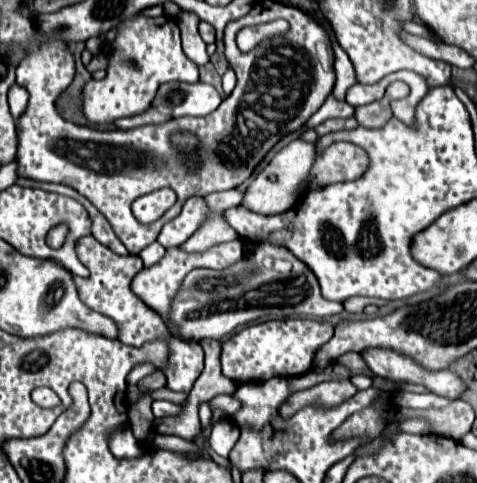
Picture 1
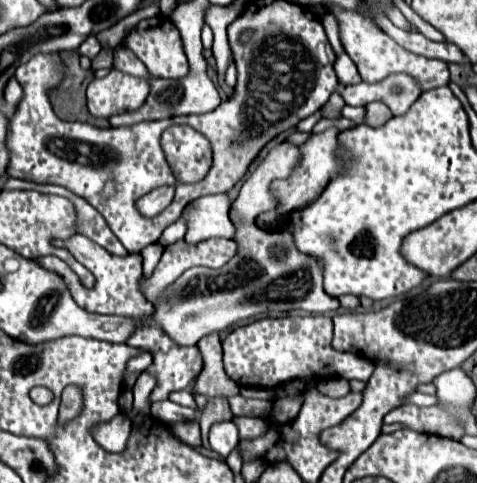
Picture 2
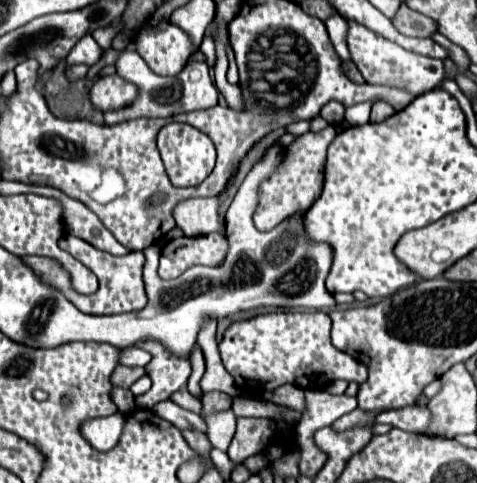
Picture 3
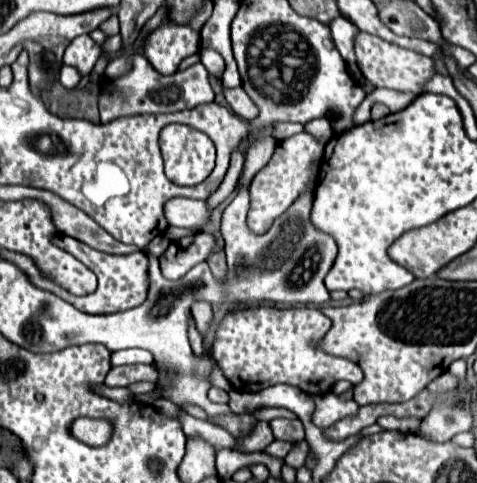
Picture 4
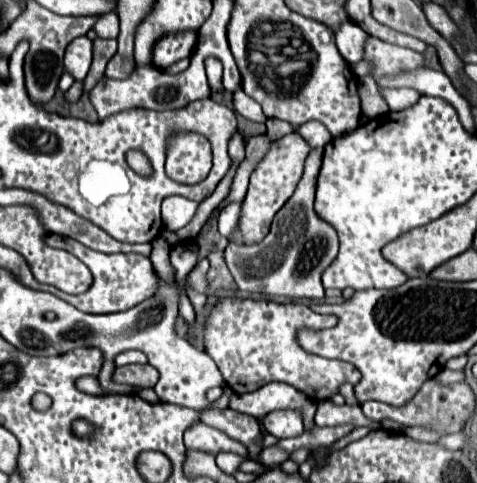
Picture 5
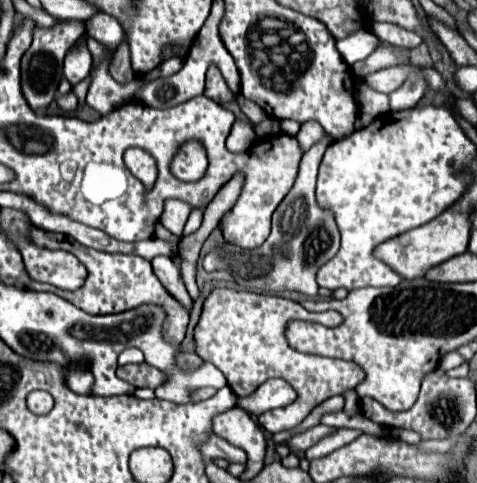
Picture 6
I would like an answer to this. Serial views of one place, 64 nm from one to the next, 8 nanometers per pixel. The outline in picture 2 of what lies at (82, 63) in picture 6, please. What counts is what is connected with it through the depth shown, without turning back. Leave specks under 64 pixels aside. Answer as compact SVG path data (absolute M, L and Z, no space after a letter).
M88 36L88 38L80 44L80 56L94 58L100 50L102 50L102 46L100 46L100 42L96 40L96 36Z

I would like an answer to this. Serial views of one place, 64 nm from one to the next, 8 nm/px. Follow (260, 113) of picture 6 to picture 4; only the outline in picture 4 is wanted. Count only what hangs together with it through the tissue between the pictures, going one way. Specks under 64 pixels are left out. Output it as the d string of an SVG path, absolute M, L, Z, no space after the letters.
M222 84L222 90L224 90L224 96L226 96L226 102L230 104L230 108L238 114L238 116L242 116L242 118L256 118L256 114L258 114L258 108L254 106L254 102L246 96L246 92L244 92L244 88L242 86L238 86L238 88L226 88L224 84Z

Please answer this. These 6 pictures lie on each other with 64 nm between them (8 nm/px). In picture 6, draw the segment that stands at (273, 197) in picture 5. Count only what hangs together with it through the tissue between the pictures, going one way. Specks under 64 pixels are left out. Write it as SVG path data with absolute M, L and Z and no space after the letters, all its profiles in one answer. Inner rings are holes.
M288 134L270 136L268 152L258 152L258 150L266 150L266 144L262 144L260 148L252 148L250 152L244 152L244 156L248 156L248 172L252 172L252 176L248 176L248 172L244 172L246 182L244 182L242 194L240 194L238 202L234 204L234 208L224 216L222 234L230 244L236 244L240 248L256 248L268 238L270 218L272 218L274 210L278 208L278 204L288 194L288 190L292 188L292 184L298 176L300 158L304 154L298 140L294 136L288 136ZM276 176L280 176L280 180L284 180L284 188L276 188ZM264 210L270 216L262 216Z

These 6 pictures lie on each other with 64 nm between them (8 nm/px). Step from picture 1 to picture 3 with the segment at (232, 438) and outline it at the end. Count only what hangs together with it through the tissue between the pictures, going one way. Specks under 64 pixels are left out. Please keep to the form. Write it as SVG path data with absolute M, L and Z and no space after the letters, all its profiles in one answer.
M226 410L226 412L218 412L218 414L212 414L208 418L208 440L214 448L226 452L234 434L236 434L236 416L232 410Z

